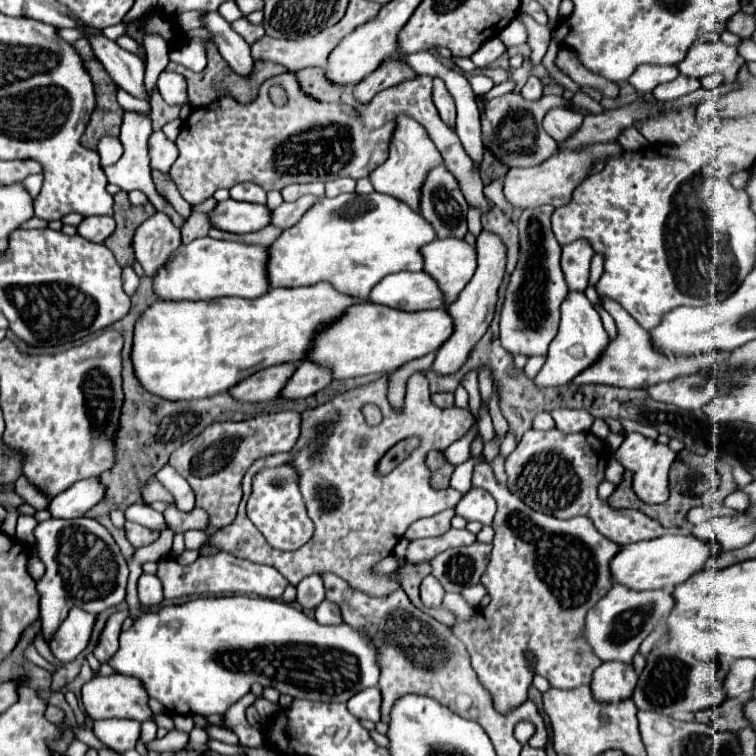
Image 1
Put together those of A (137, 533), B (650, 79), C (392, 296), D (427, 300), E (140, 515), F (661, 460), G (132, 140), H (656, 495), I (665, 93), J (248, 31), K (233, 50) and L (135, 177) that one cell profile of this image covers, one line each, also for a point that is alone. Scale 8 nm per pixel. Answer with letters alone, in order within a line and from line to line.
A
B
C D
E
F H
G L
I
J
K

